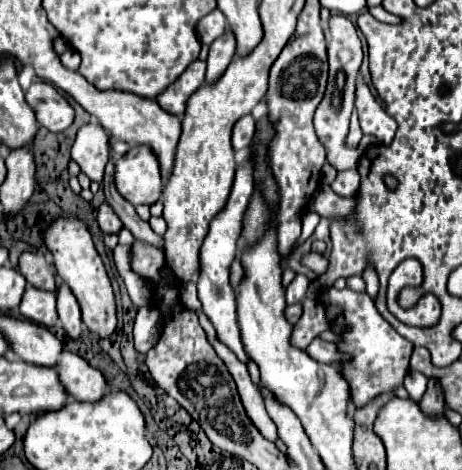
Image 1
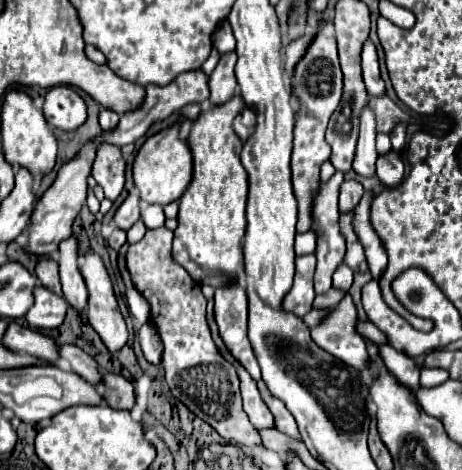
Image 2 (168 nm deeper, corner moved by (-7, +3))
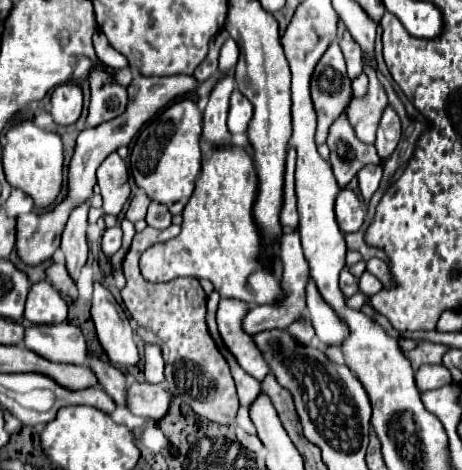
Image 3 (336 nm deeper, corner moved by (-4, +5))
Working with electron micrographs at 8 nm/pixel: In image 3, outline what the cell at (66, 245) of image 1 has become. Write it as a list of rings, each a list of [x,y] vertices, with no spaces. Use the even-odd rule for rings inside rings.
[[[95,283],[93,289],[93,321],[99,343],[103,345],[111,363],[125,367],[139,363],[139,351],[131,323],[123,307],[117,305],[115,297],[101,283]]]

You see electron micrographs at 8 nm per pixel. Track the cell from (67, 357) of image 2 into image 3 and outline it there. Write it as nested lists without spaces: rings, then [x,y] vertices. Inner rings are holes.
[[[91,357],[91,363],[89,367],[95,371],[99,383],[105,387],[105,393],[109,393],[109,397],[113,397],[113,401],[121,407],[127,407],[125,403],[125,395],[127,395],[127,381],[125,381],[125,375],[113,367],[111,363],[107,361],[101,361],[97,357]]]

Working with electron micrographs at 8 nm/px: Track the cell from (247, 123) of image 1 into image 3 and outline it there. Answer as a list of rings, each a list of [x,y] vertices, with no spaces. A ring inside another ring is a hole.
[[[235,89],[231,93],[231,101],[229,101],[227,127],[229,127],[229,131],[237,143],[243,143],[251,115],[253,115],[253,105],[249,103],[249,99],[239,89]]]

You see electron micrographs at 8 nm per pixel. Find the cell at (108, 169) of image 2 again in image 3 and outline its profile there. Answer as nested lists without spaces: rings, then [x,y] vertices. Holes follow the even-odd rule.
[[[111,153],[97,169],[97,181],[103,195],[105,215],[119,215],[131,195],[125,161],[117,153]]]

